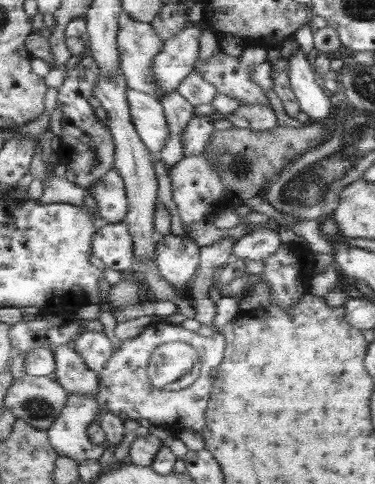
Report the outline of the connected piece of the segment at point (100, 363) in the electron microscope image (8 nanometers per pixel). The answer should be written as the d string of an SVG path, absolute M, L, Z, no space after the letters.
M87 331L73 340L74 349L83 357L87 366L100 373L114 355L113 344L101 331Z

